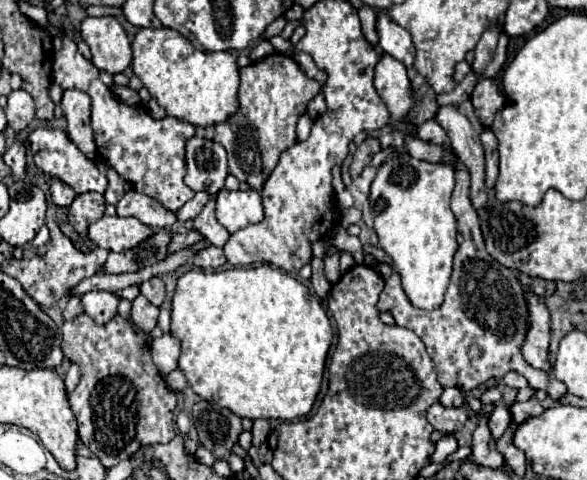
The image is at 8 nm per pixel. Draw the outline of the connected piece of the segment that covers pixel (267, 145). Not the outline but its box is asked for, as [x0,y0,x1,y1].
[203,52,321,190]

